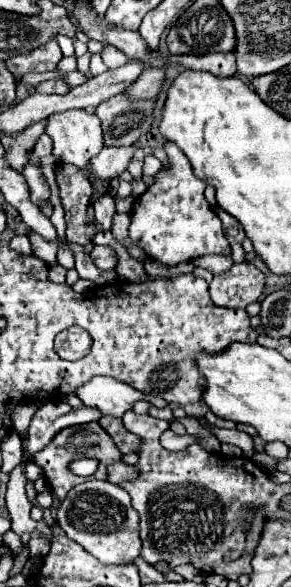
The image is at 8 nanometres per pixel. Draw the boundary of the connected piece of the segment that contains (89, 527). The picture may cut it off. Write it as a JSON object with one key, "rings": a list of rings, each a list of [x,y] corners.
{"rings":[[[89,480],[77,484],[59,504],[57,522],[63,532],[89,554],[105,564],[133,564],[141,554],[139,516],[131,506],[129,494],[119,484],[107,480]]]}

